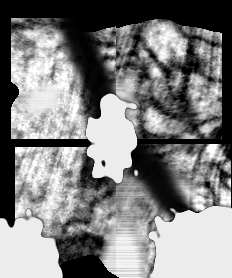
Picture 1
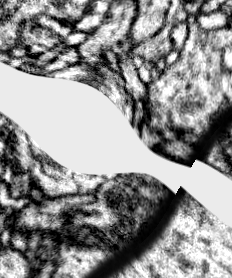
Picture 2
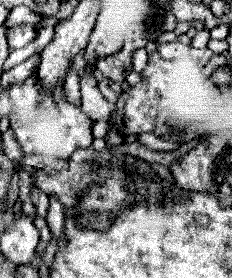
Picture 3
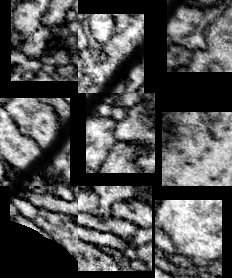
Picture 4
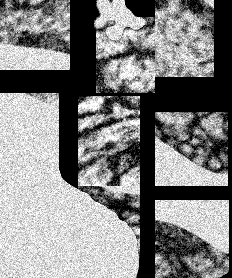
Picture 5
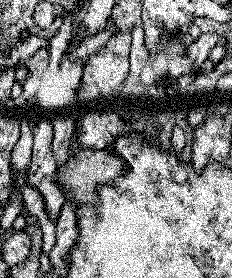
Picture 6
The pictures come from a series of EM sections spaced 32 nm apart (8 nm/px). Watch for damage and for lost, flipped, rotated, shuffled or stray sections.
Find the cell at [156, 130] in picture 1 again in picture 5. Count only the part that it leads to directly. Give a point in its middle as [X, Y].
[91, 104]

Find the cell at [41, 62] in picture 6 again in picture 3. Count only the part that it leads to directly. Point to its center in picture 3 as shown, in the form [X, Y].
[22, 35]

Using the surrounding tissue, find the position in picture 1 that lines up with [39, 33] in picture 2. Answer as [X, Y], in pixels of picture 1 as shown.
[215, 103]

